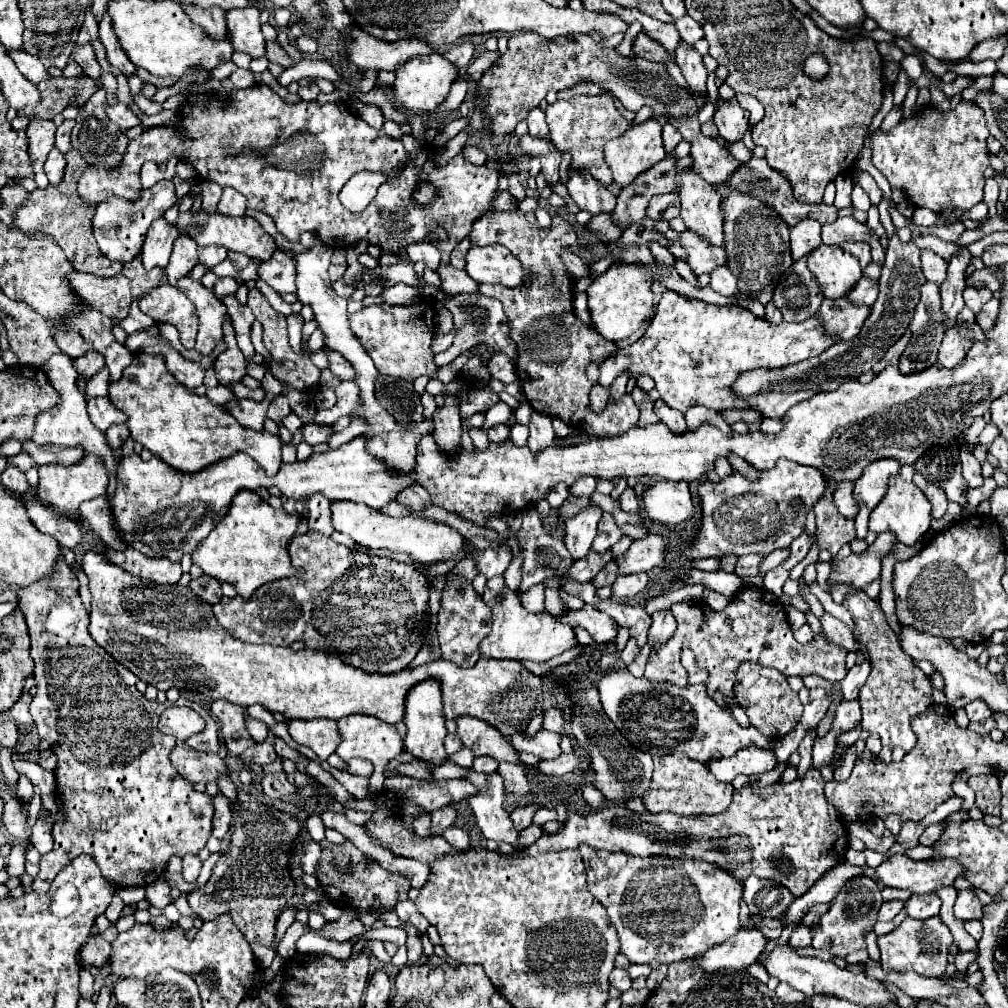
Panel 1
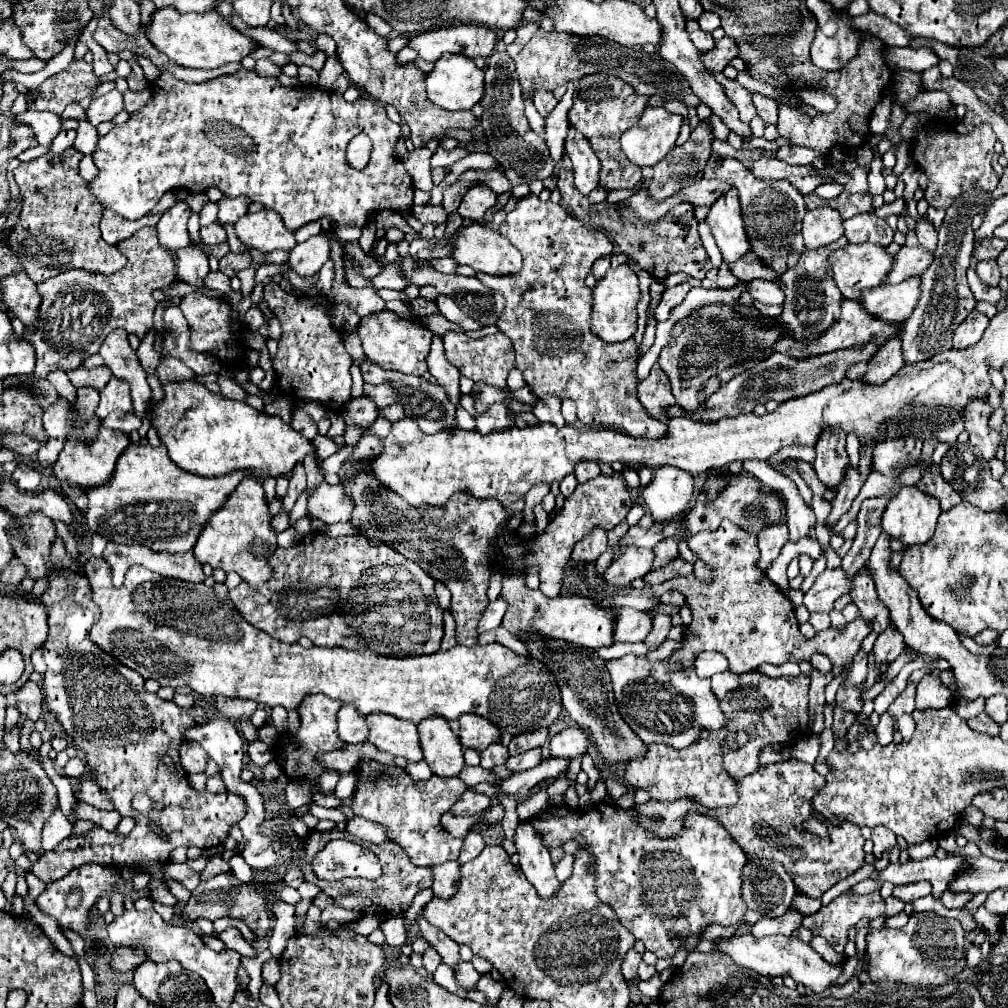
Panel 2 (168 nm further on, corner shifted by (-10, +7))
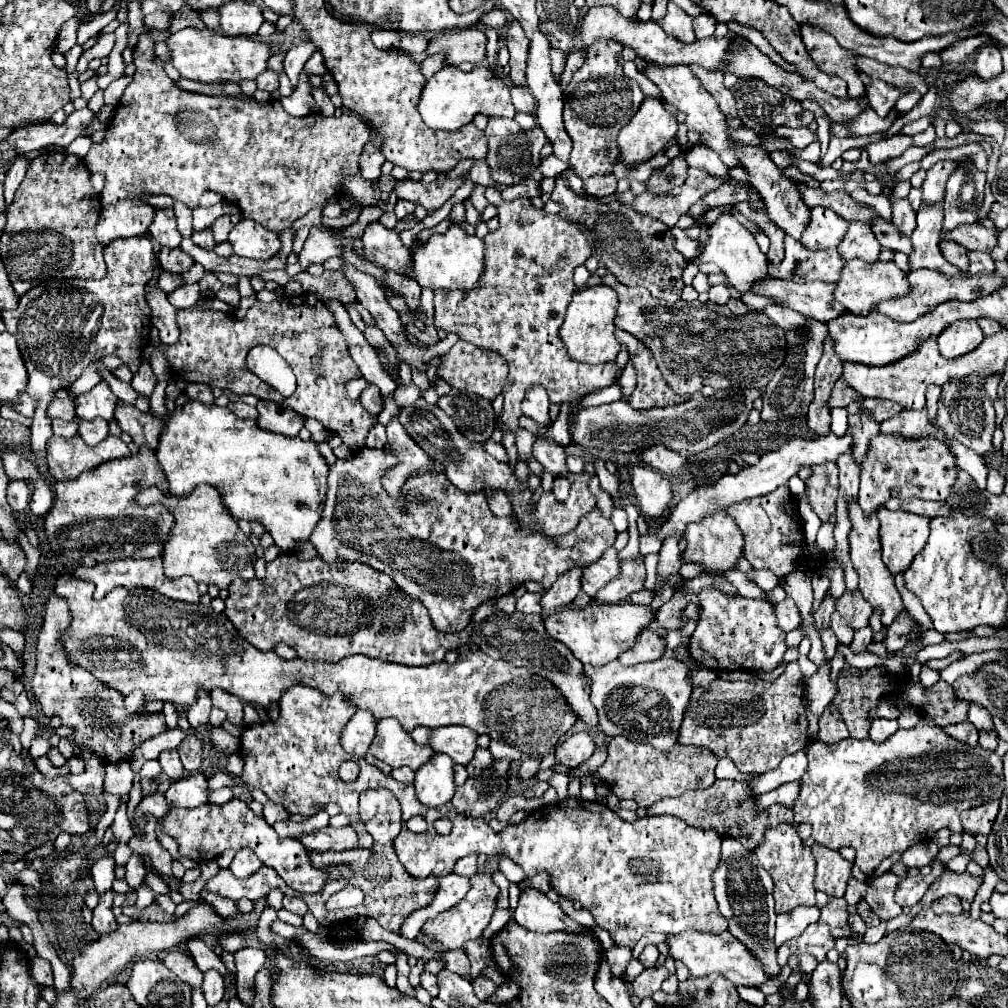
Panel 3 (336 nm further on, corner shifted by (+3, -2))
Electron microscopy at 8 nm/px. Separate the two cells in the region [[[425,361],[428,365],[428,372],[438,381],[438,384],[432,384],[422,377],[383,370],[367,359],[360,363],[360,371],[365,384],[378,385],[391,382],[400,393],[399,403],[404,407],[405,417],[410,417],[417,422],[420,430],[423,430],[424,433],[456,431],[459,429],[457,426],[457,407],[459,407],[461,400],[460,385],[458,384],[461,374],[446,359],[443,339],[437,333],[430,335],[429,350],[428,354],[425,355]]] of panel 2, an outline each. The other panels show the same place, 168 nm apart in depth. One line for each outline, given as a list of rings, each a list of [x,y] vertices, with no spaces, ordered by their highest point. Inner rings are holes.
[[[431,333],[430,335],[429,350],[428,354],[425,355],[425,361],[428,365],[428,372],[438,381],[438,385],[445,390],[450,402],[459,407],[461,391],[458,382],[461,374],[446,359],[443,339],[437,333]]]
[[[367,359],[360,363],[360,371],[365,384],[378,385],[391,382],[400,393],[399,403],[404,407],[405,417],[410,417],[417,422],[420,430],[423,430],[424,433],[453,432],[459,429],[457,426],[457,406],[450,402],[447,393],[440,385],[432,384],[422,377],[383,370]]]

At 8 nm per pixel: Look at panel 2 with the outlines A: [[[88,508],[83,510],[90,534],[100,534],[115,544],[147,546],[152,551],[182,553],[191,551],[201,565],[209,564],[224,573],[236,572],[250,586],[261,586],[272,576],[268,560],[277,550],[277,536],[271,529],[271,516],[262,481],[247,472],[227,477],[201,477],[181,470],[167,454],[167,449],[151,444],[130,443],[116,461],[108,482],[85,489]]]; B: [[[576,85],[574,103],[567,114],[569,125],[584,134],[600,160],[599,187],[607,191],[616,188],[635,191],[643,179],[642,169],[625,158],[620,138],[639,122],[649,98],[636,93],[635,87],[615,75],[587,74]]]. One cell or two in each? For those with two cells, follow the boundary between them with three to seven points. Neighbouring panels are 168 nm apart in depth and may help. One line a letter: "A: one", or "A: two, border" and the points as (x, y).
A: two, border (249, 476), (245, 476), (233, 488), (221, 506), (205, 521), (191, 550)
B: one

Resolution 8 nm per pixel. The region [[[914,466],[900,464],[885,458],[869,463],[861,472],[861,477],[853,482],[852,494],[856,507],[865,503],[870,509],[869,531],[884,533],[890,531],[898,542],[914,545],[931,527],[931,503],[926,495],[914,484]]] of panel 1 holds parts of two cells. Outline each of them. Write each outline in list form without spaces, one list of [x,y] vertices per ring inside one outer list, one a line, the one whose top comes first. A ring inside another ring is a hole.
[[[885,458],[869,463],[861,472],[861,477],[853,482],[852,494],[856,507],[865,503],[870,512],[880,503],[887,491],[889,477],[898,474],[901,464],[896,460]]]
[[[901,464],[898,474],[889,477],[887,491],[880,503],[871,511],[869,531],[884,533],[890,531],[896,536],[898,542],[904,545],[914,545],[931,527],[931,503],[926,495],[914,484],[914,466]]]

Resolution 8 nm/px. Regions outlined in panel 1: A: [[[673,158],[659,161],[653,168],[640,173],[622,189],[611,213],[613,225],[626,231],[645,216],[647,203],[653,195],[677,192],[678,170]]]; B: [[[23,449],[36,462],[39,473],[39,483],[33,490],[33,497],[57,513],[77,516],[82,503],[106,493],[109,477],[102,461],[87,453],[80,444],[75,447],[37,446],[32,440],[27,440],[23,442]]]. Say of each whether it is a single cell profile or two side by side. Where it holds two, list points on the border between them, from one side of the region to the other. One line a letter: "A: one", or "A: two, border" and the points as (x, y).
A: one
B: two, border (86, 452), (78, 462), (73, 464), (46, 463), (37, 466)

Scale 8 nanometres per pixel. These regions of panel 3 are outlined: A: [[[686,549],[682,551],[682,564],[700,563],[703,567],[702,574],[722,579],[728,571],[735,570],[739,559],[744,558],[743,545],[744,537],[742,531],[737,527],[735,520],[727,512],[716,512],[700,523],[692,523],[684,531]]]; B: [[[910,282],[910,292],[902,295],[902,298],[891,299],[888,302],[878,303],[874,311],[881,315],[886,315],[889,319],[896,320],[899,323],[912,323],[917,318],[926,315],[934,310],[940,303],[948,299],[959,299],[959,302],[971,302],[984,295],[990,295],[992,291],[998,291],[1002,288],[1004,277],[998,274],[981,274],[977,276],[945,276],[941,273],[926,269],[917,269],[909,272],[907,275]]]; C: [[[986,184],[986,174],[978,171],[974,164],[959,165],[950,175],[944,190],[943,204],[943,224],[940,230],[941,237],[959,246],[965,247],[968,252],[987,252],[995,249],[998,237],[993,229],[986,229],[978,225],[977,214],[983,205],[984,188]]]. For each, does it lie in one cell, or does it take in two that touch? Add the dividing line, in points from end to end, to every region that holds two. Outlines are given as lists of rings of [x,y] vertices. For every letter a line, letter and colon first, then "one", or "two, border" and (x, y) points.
A: one
B: one
C: two, border (976, 223), (957, 224), (944, 238)

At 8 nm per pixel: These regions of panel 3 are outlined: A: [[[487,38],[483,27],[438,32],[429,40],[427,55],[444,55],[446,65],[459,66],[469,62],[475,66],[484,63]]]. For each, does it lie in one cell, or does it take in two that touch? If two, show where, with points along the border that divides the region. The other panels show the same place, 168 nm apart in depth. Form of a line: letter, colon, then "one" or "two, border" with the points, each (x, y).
A: one

